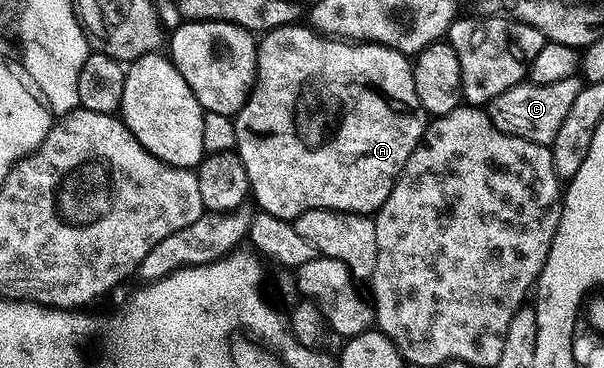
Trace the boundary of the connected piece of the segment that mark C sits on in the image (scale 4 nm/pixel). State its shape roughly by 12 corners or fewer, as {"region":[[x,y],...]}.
{"region":[[582,81],[521,82],[486,106],[492,125],[551,145]]}

